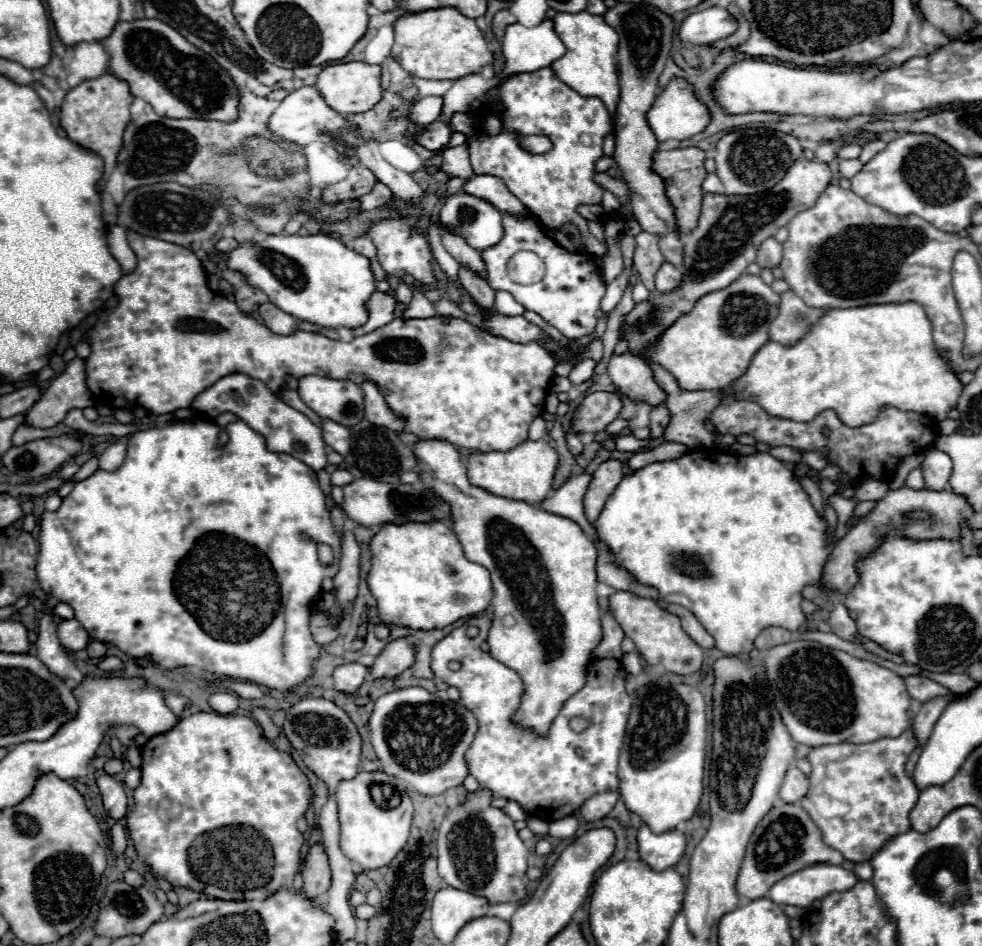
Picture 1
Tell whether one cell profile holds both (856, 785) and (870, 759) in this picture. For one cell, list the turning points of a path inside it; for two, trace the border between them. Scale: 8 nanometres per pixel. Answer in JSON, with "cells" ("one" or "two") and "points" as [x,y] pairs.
{"cells":"one","points":[[858,775]]}

